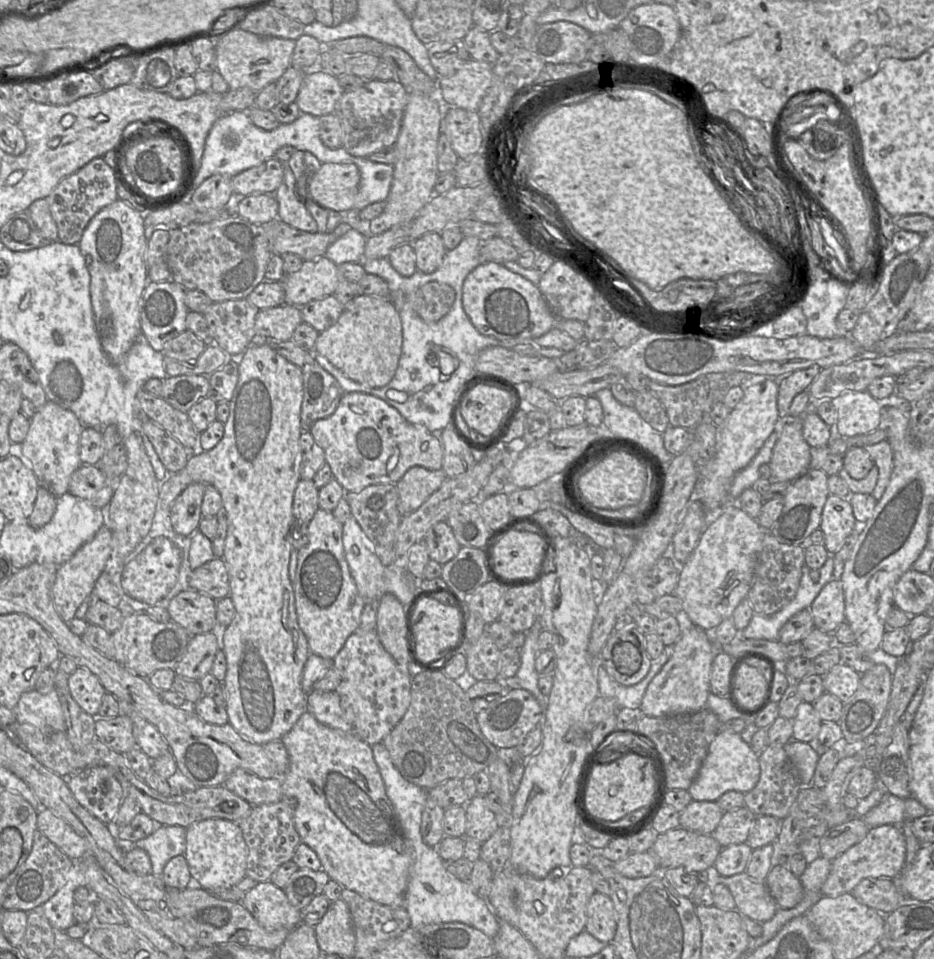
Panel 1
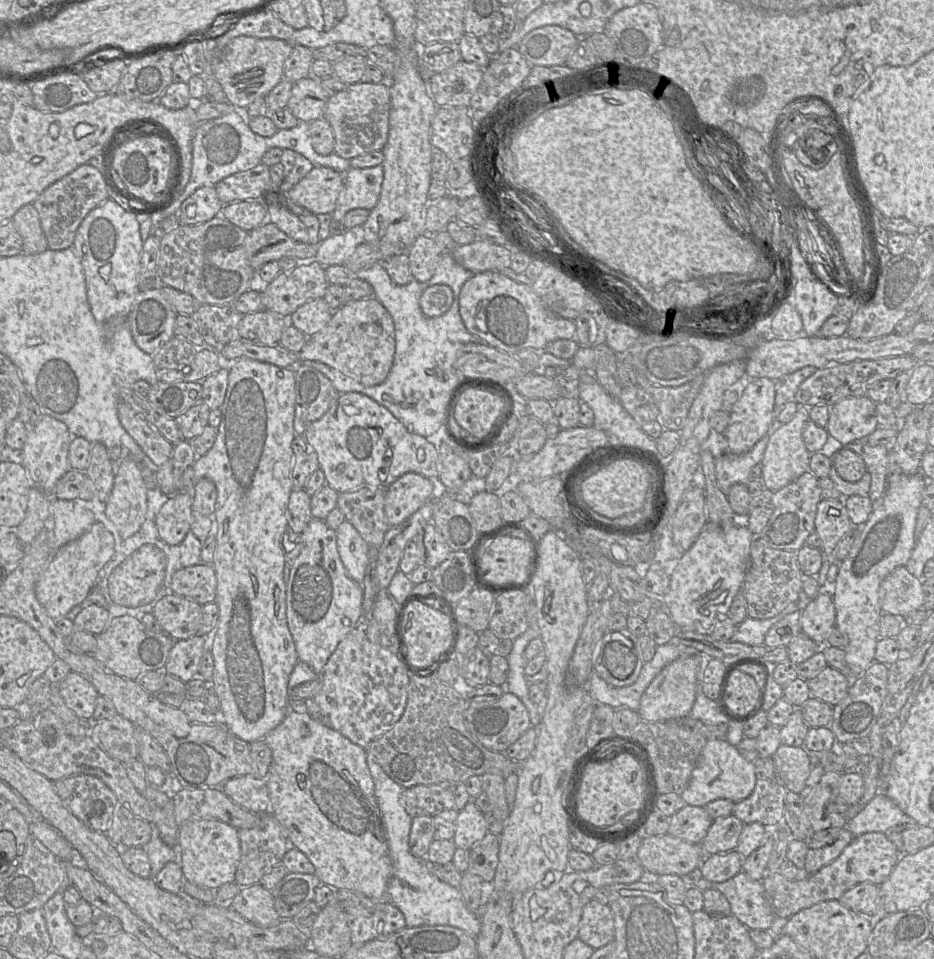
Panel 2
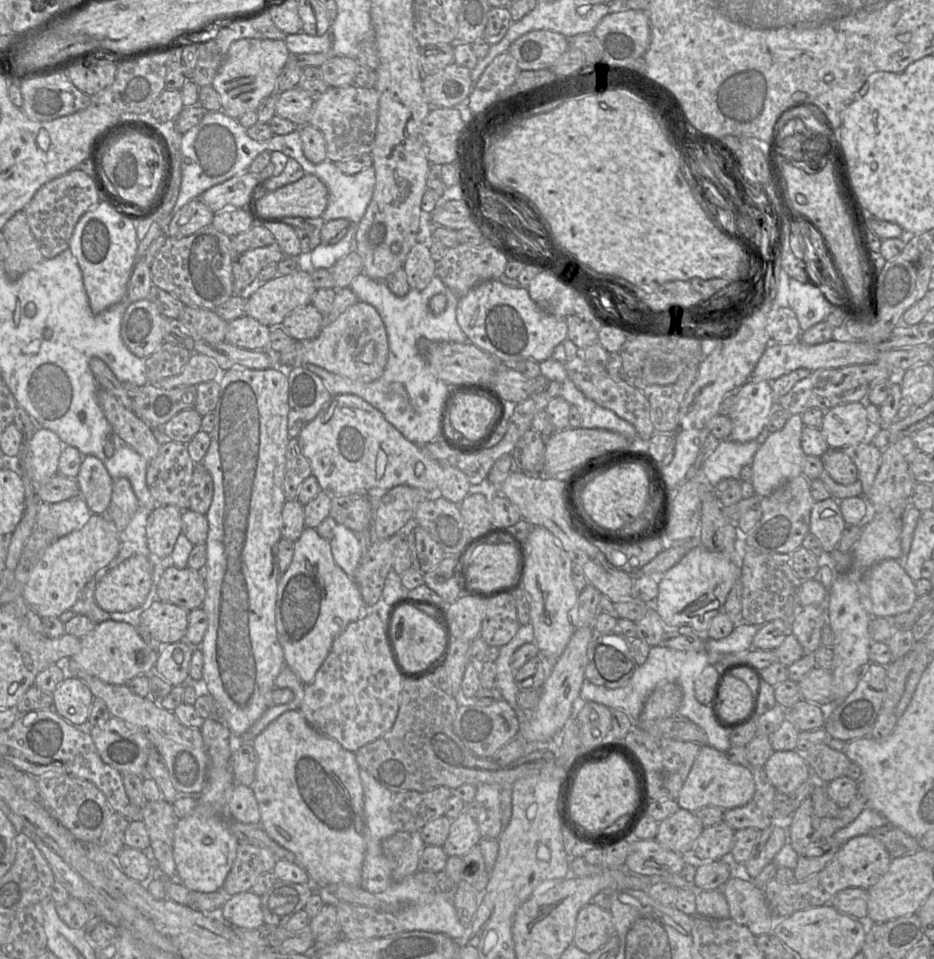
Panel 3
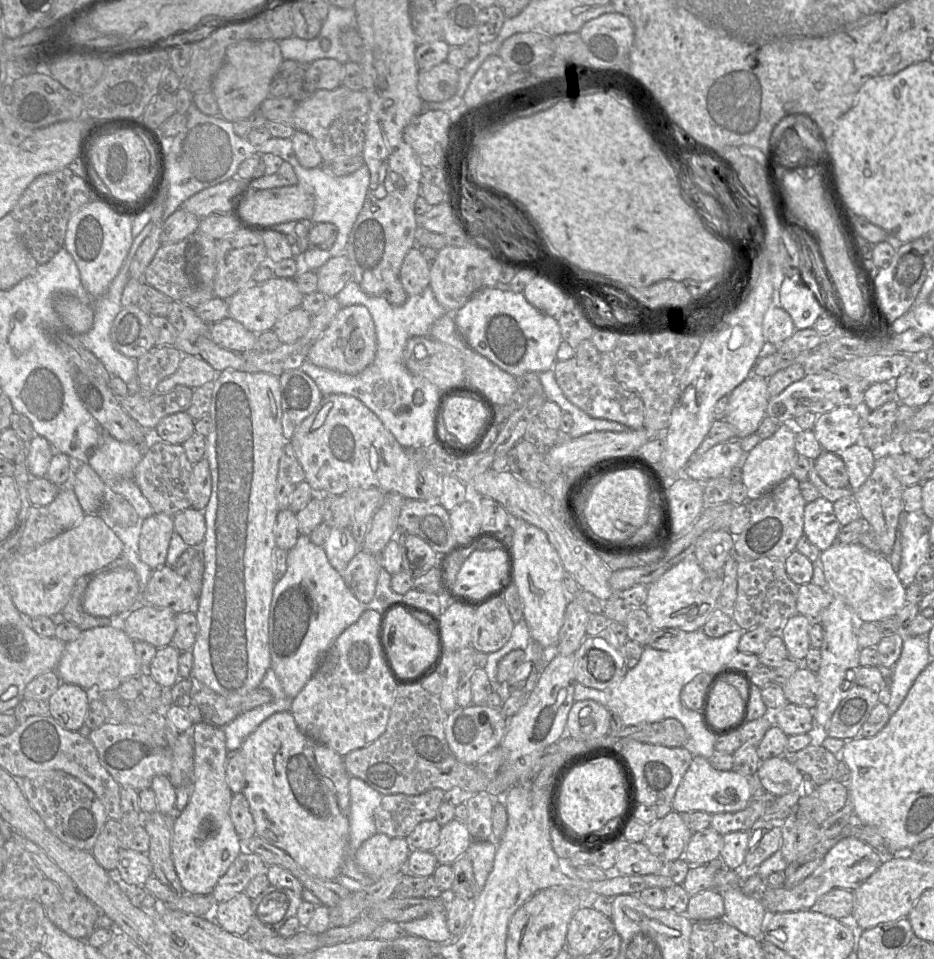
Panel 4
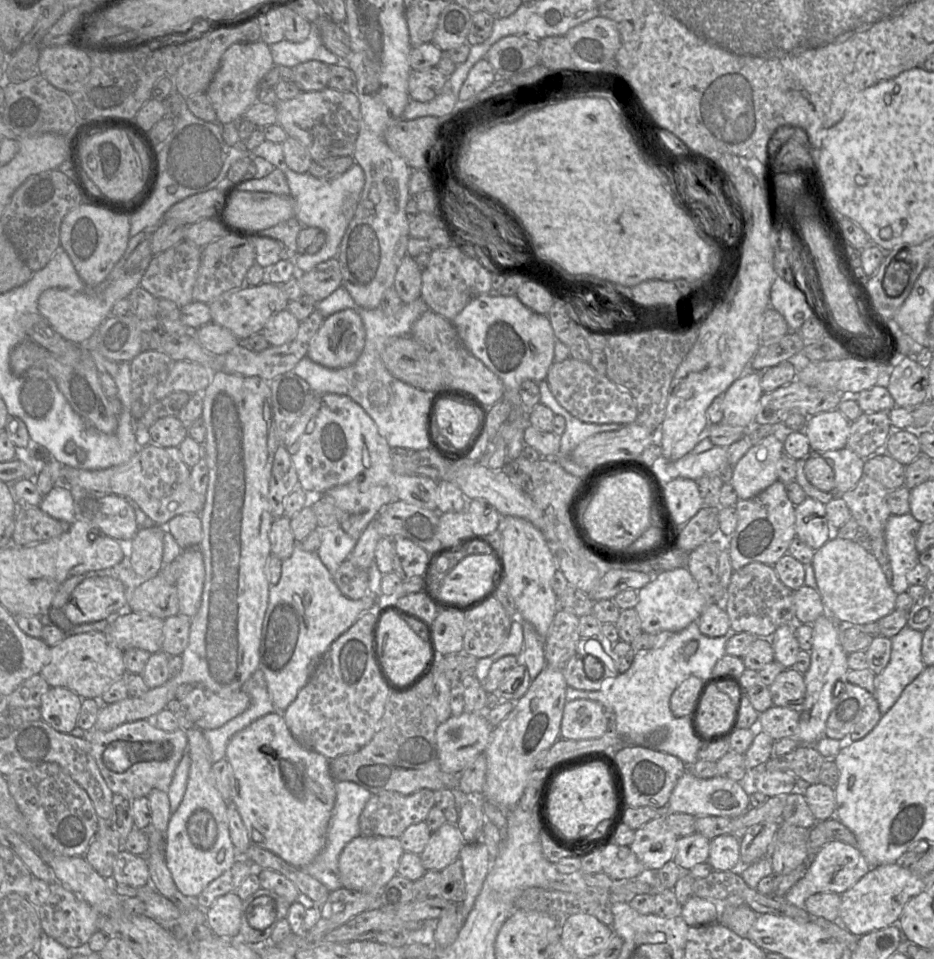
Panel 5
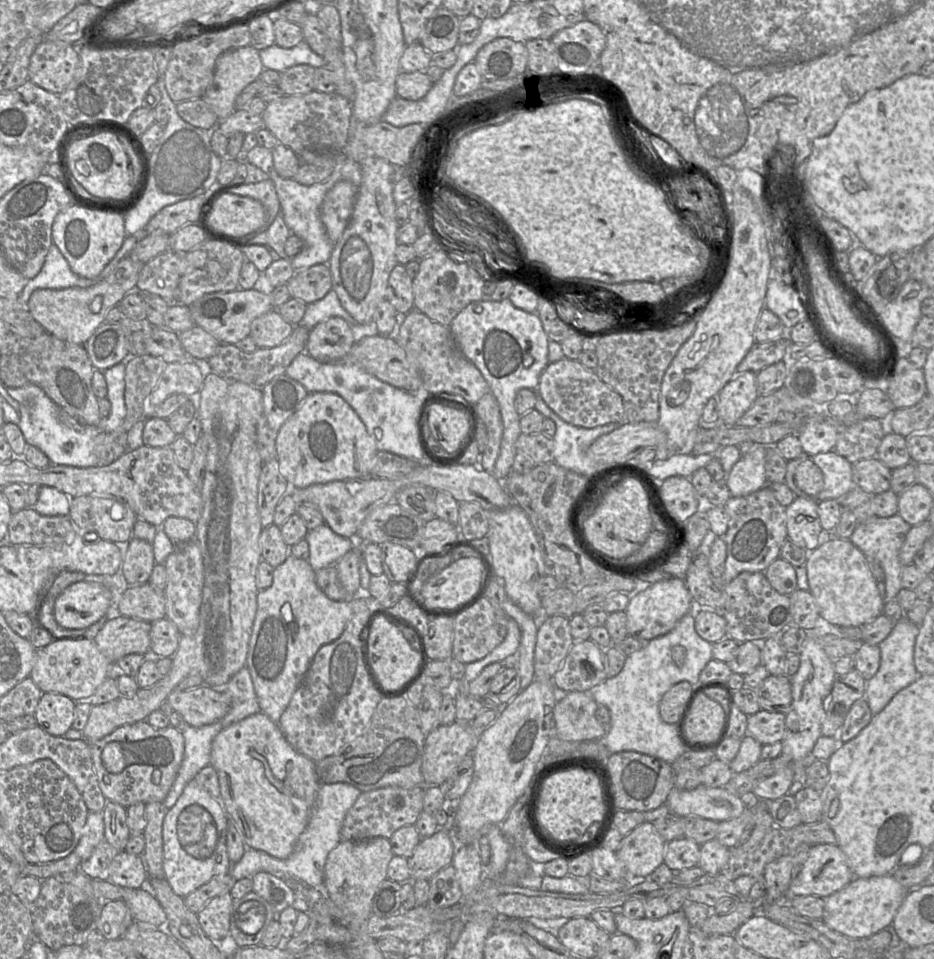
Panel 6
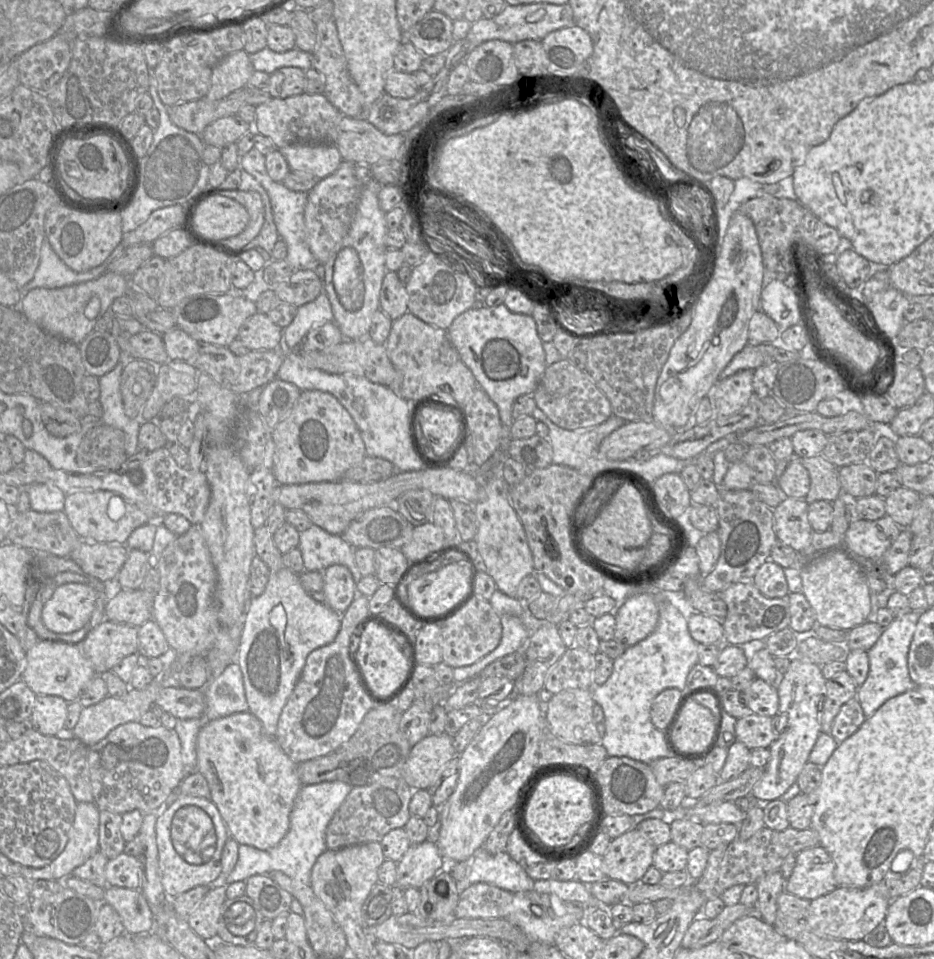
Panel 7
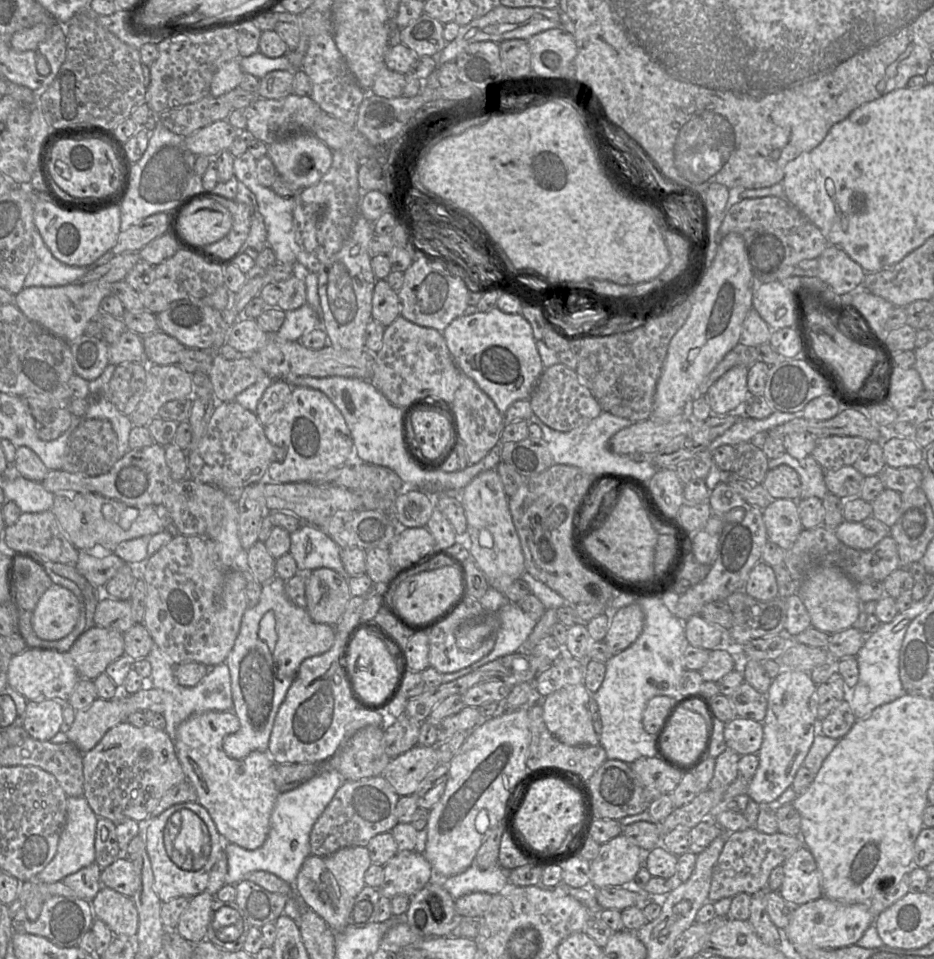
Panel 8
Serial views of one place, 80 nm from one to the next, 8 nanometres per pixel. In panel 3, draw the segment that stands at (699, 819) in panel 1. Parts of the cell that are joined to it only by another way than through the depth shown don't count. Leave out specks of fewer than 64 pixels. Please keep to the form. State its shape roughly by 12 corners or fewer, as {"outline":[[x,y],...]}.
{"outline":[[680,808],[659,822],[655,839],[689,855],[704,826]]}

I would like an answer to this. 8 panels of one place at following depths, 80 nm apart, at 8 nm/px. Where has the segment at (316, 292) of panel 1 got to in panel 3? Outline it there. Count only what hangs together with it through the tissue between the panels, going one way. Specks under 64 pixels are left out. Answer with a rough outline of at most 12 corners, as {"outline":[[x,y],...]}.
{"outline":[[308,272],[277,274],[247,294],[245,315],[268,327],[310,304]]}

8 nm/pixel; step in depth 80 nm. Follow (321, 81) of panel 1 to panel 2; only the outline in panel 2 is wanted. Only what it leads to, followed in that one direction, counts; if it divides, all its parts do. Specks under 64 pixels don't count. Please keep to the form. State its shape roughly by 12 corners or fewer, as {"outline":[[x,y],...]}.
{"outline":[[308,76],[294,83],[286,107],[299,121],[323,117],[334,93]]}

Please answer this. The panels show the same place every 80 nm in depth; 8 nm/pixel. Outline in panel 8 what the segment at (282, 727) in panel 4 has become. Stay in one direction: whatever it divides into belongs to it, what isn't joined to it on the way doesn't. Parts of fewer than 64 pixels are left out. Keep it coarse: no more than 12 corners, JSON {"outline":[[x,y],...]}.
{"outline":[[232,710],[196,713],[173,742],[224,843],[255,850],[280,794],[267,751],[230,758]]}

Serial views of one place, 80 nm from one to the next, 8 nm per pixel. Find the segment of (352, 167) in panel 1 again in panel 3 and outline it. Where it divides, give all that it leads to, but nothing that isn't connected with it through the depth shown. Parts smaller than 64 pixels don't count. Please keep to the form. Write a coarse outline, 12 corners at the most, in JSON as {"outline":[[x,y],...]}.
{"outline":[[305,174],[281,188],[255,191],[259,221],[321,217],[328,189]]}

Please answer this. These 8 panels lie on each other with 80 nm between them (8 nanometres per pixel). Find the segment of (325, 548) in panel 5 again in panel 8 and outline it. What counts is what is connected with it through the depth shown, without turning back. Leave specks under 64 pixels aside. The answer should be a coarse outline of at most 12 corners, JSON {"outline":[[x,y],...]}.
{"outline":[[303,524],[290,533],[298,571],[329,568],[346,575],[342,548]]}

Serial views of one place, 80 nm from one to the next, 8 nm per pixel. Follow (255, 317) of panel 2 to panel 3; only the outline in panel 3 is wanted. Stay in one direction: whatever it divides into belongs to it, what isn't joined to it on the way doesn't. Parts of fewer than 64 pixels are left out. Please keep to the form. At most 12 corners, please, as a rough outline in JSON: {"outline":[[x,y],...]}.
{"outline":[[244,315],[228,322],[225,341],[266,350],[271,328]]}

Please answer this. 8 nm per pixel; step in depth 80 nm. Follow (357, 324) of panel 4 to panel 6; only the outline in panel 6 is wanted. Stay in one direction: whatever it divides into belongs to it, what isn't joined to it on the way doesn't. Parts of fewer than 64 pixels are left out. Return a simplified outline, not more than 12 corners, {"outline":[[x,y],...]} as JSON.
{"outline":[[331,317],[310,331],[305,353],[339,361],[355,342],[351,325]]}

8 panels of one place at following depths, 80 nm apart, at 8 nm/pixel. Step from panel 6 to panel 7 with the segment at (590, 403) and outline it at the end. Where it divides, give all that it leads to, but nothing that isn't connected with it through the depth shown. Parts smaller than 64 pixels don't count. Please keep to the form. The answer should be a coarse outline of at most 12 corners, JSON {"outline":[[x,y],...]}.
{"outline":[[567,359],[532,395],[554,424],[593,427],[613,415],[591,377]]}

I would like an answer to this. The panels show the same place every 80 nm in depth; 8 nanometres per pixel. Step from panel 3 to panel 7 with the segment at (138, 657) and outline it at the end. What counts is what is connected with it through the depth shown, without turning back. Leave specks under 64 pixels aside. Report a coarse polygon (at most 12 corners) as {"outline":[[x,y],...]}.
{"outline":[[40,640],[22,680],[76,701],[97,673],[77,644]]}

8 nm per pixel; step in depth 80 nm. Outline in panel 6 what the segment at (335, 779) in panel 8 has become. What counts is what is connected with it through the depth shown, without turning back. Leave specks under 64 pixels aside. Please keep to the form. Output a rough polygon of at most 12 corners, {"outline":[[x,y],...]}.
{"outline":[[321,784],[287,858],[246,847],[228,873],[268,872],[324,888],[327,856],[362,791]]}

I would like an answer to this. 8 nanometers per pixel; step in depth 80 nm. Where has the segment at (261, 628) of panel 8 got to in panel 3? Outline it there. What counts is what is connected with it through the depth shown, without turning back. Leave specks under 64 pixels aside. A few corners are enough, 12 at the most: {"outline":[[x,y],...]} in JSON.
{"outline":[[305,527],[278,581],[286,667],[310,684],[368,609]]}

